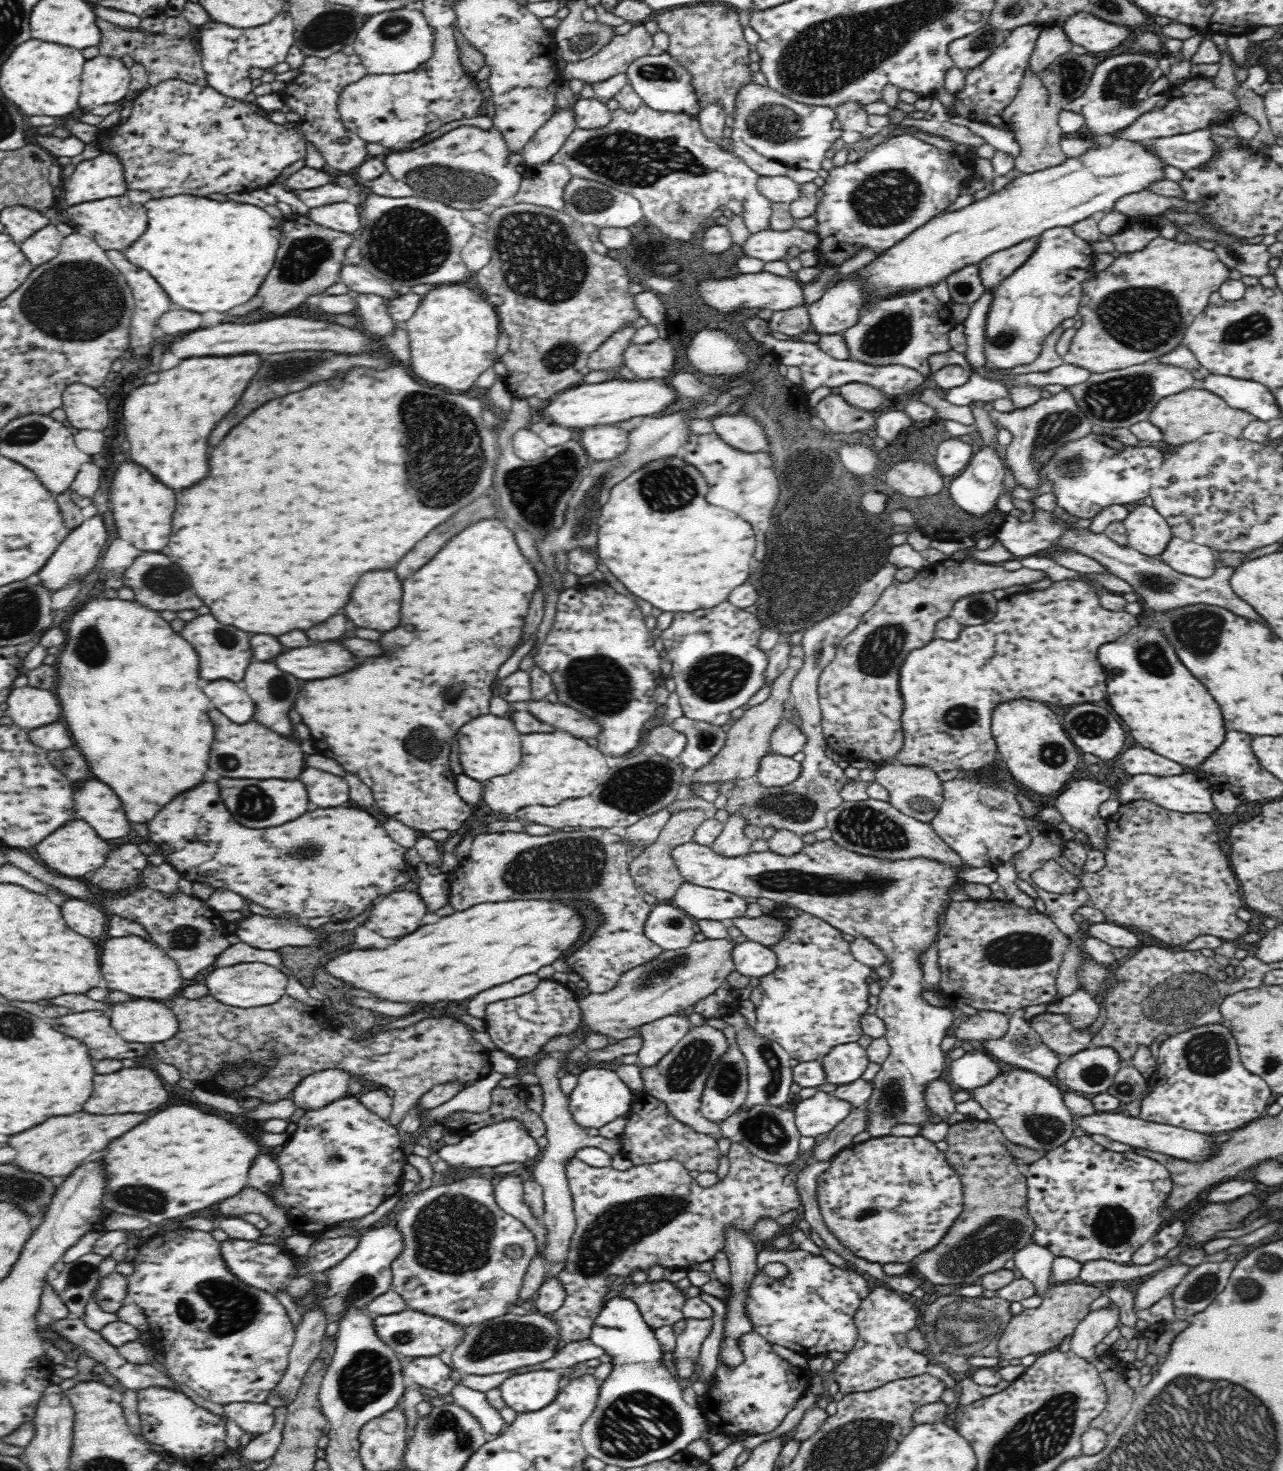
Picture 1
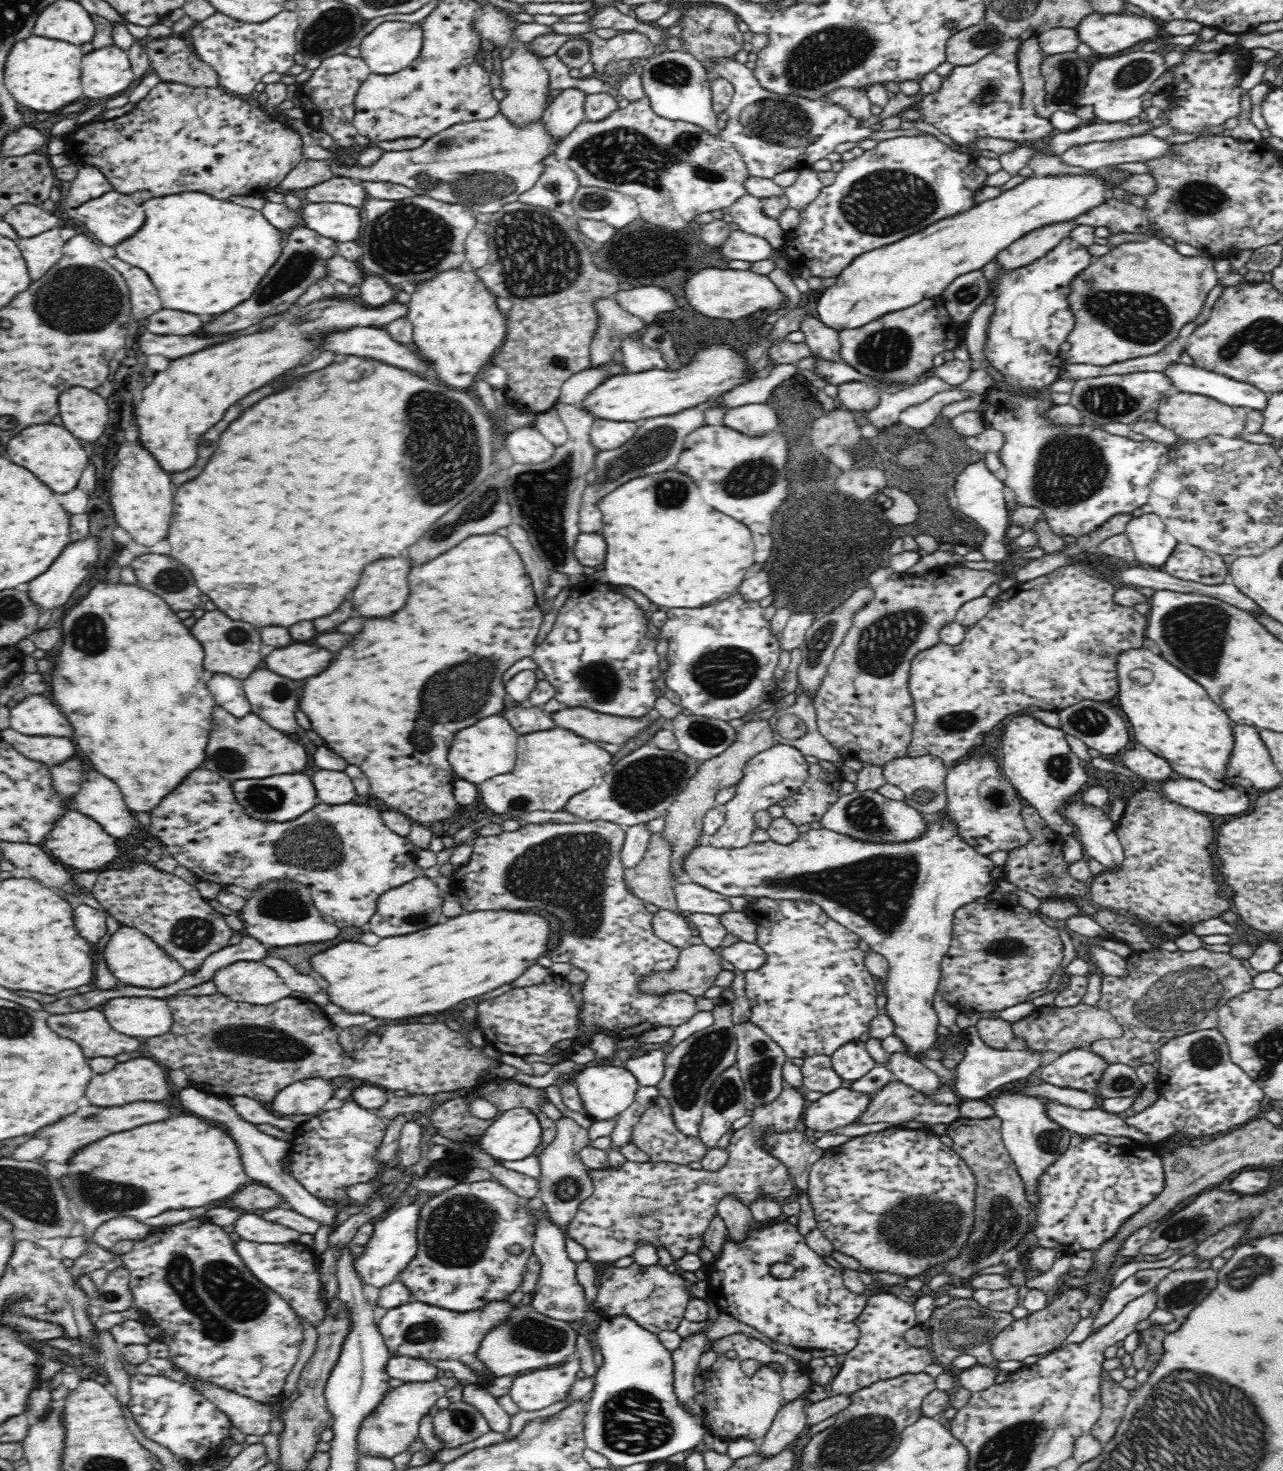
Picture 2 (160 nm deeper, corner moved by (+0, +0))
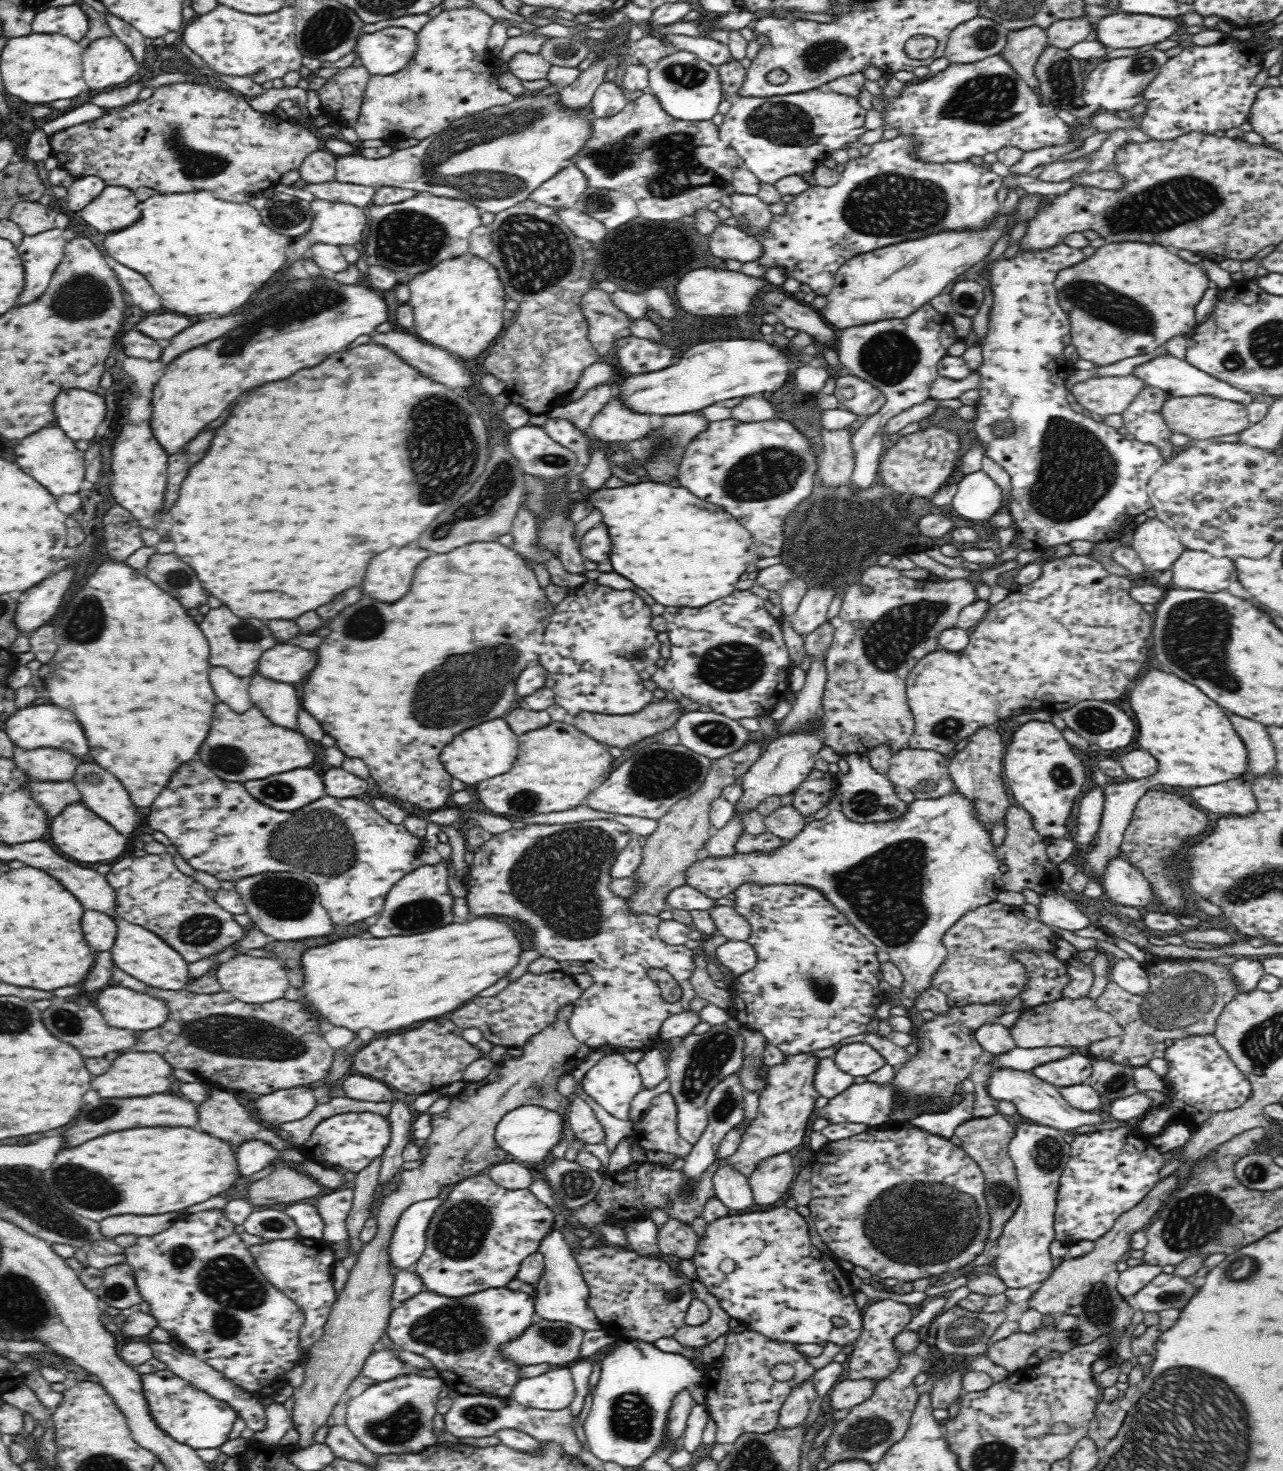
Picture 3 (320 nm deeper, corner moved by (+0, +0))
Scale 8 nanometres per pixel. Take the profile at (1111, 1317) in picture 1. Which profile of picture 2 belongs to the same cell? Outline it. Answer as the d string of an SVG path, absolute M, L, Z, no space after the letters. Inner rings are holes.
M1170 1267L1139 1270L1122 1281L1121 1284L1112 1288L1105 1296L1098 1315L1094 1320L1094 1331L1116 1318L1126 1304L1153 1291L1158 1282L1166 1274L1170 1274L1170 1271Z

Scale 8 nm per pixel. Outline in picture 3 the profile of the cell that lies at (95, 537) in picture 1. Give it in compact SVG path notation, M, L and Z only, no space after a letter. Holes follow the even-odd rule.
M66 568L56 576L44 580L40 586L26 590L18 598L18 608L14 614L14 626L18 629L18 634L32 634L44 625L44 622L52 620L66 590L70 588L74 570L76 568Z

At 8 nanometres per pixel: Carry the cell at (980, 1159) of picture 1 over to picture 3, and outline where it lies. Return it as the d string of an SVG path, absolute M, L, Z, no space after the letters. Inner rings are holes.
M998 1113L986 1118L968 1120L955 1130L955 1135L962 1138L961 1148L978 1163L985 1176L984 1194L991 1218L989 1238L999 1238L1008 1218L1020 1204L1016 1167L1008 1155L1008 1148L1015 1132L1014 1126L1004 1118L1004 1115Z

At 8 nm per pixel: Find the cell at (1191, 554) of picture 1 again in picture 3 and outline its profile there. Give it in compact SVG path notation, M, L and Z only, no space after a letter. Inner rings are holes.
M1188 550L1174 562L1171 582L1182 590L1198 590L1206 593L1228 591L1233 582L1239 580L1236 564L1230 558L1219 558L1199 550Z

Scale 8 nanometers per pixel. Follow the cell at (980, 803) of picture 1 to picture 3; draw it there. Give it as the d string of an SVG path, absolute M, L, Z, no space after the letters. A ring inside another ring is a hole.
M986 724L978 728L968 738L964 749L955 752L950 756L949 773L951 774L955 790L961 792L966 798L974 800L978 807L979 819L985 824L988 830L996 820L1005 822L1005 814L1010 807L1008 794L1004 791L1002 768L1006 746L1002 736L996 730L994 724Z

